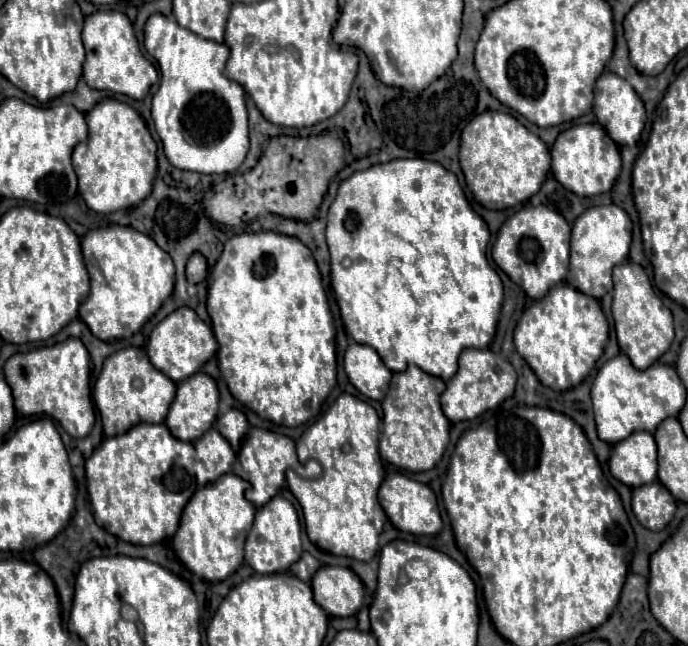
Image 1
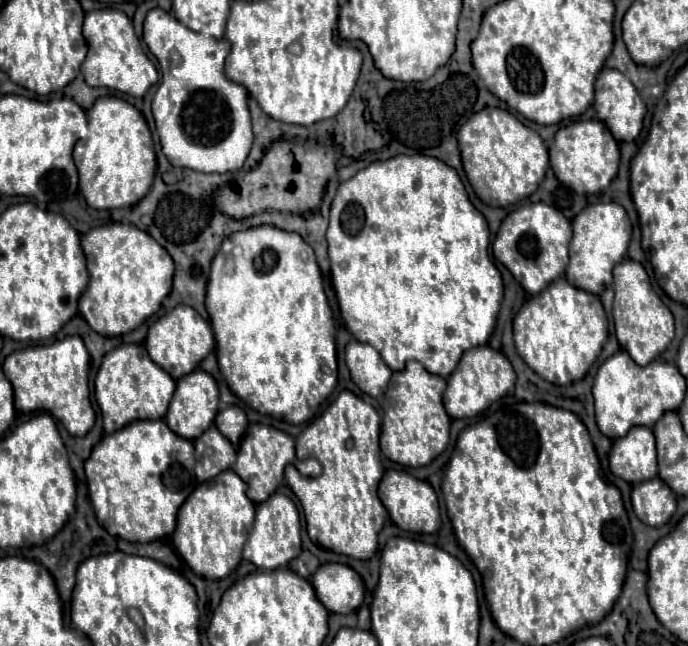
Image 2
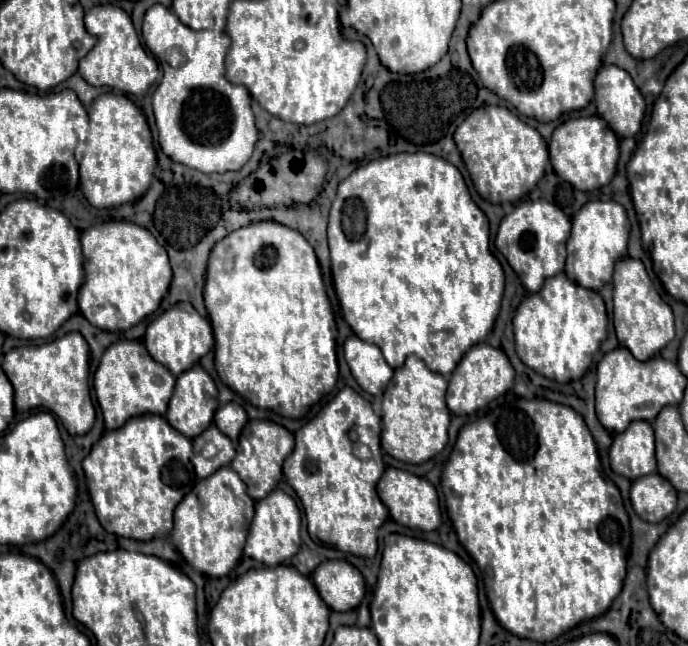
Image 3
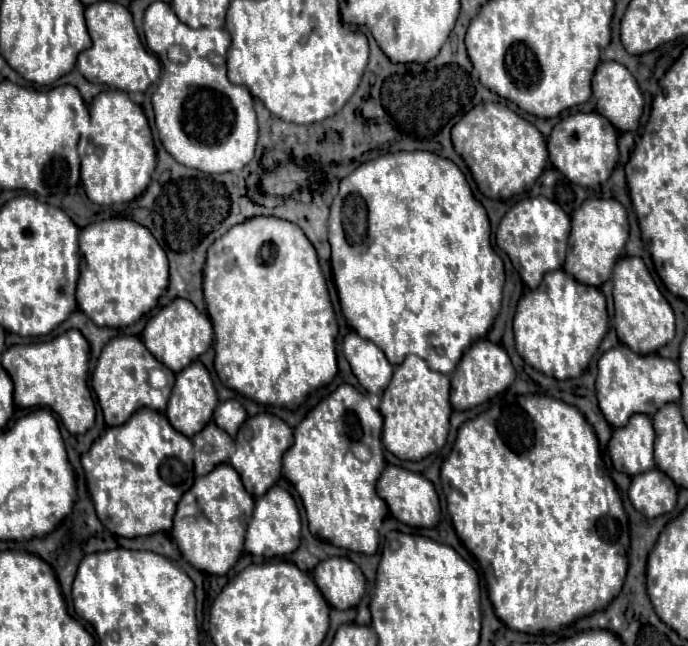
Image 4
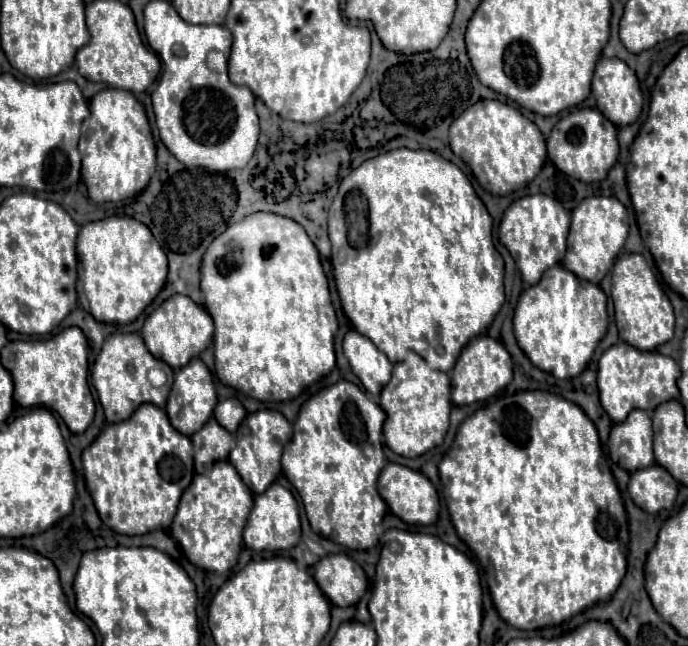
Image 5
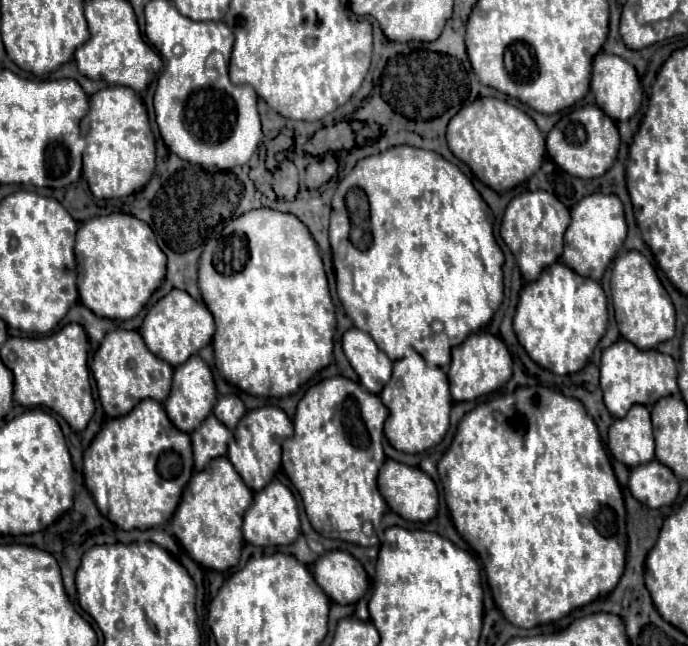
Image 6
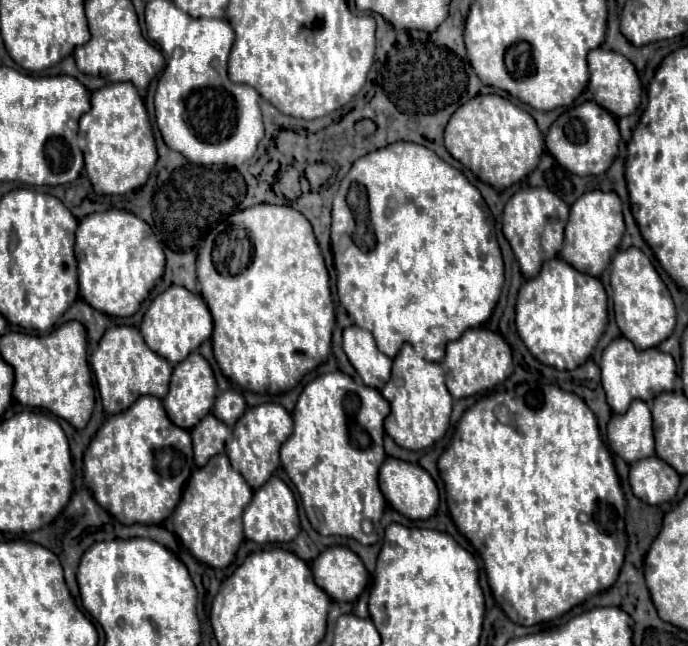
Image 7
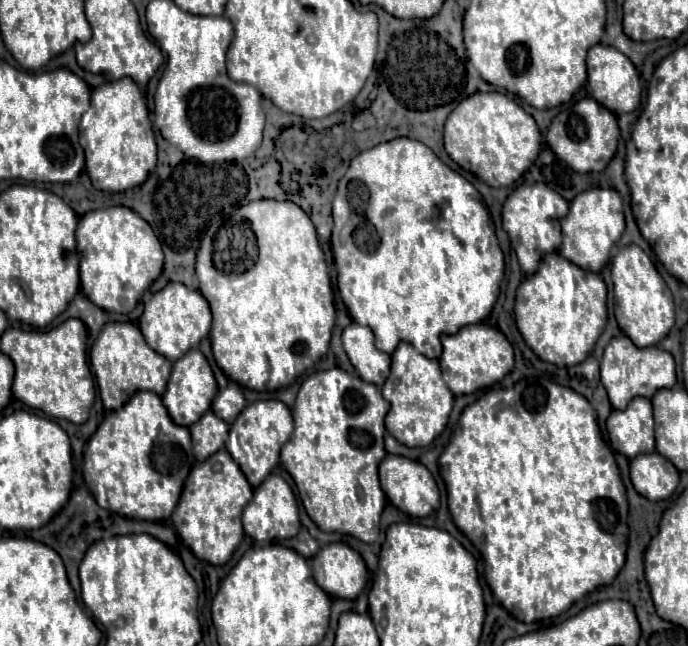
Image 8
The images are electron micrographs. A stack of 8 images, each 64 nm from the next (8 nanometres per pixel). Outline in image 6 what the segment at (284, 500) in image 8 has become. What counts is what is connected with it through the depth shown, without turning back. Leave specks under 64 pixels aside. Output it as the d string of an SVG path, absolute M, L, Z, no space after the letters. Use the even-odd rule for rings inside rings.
M272 480L264 490L254 494L254 502L248 508L244 516L242 526L244 540L254 546L288 546L300 536L300 518L298 518L298 506L292 496L292 492L278 480Z

